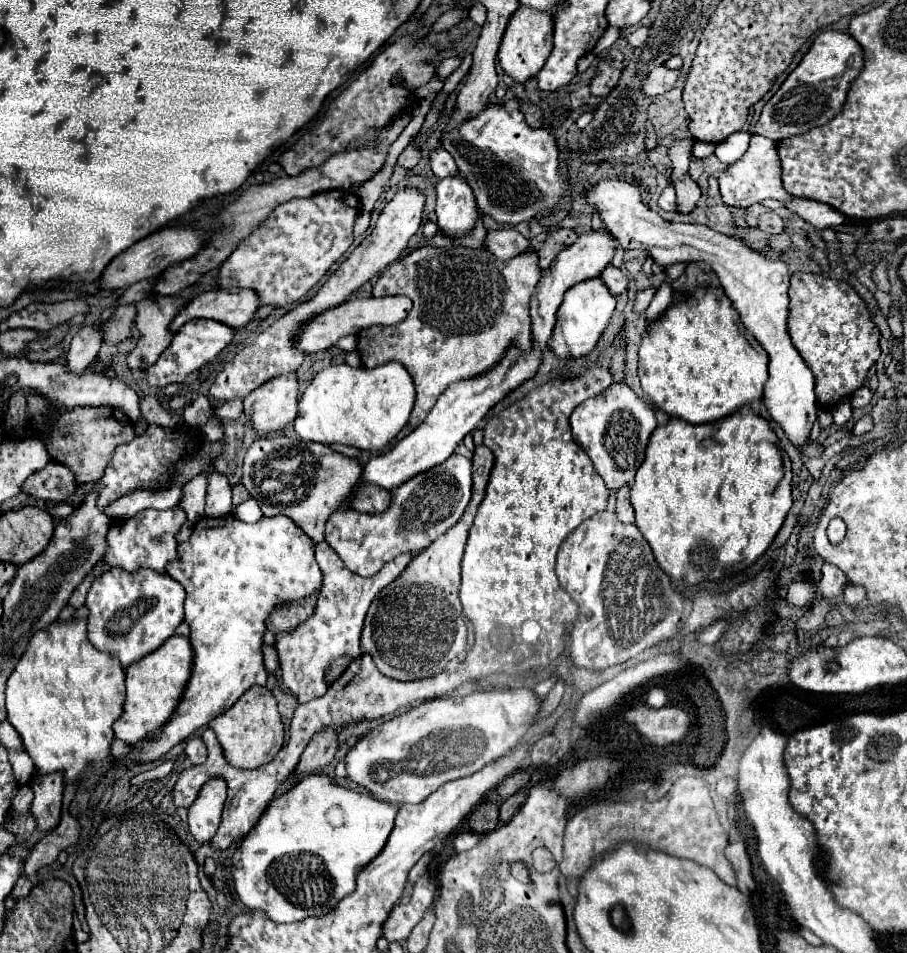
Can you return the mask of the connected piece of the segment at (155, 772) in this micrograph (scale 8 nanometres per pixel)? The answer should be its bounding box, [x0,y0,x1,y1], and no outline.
[147,759,174,780]

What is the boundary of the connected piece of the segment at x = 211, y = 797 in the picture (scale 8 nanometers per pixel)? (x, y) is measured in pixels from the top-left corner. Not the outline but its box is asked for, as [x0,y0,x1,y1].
[189,778,227,842]

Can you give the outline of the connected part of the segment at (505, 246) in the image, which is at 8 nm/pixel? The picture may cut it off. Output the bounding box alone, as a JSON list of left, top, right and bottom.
[485,228,531,260]

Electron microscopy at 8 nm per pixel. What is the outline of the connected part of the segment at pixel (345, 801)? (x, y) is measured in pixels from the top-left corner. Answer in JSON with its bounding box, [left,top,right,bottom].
[233,774,397,922]

